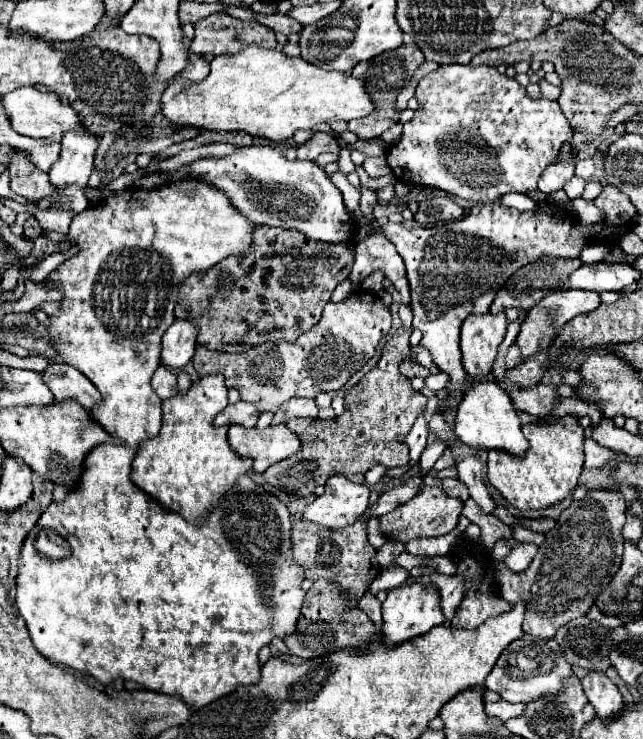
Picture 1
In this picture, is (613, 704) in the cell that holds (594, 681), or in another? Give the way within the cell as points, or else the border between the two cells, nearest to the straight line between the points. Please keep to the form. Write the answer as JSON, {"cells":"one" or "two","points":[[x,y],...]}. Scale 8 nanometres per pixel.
{"cells":"one","points":[[598,702]]}

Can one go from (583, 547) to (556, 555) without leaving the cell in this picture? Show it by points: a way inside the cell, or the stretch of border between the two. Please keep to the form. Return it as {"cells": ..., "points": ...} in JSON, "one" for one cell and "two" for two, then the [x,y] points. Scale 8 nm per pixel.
{"cells":"one","points":[[568,556]]}

